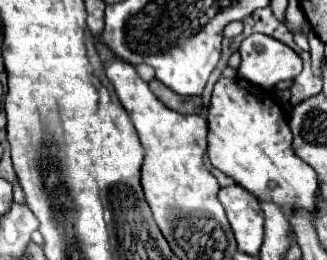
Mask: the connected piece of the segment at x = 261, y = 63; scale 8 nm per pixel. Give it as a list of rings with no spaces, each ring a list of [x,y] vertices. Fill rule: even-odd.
[[[250,35],[240,45],[242,65],[238,77],[270,91],[278,81],[294,79],[302,71],[302,59],[284,43],[266,35]]]

